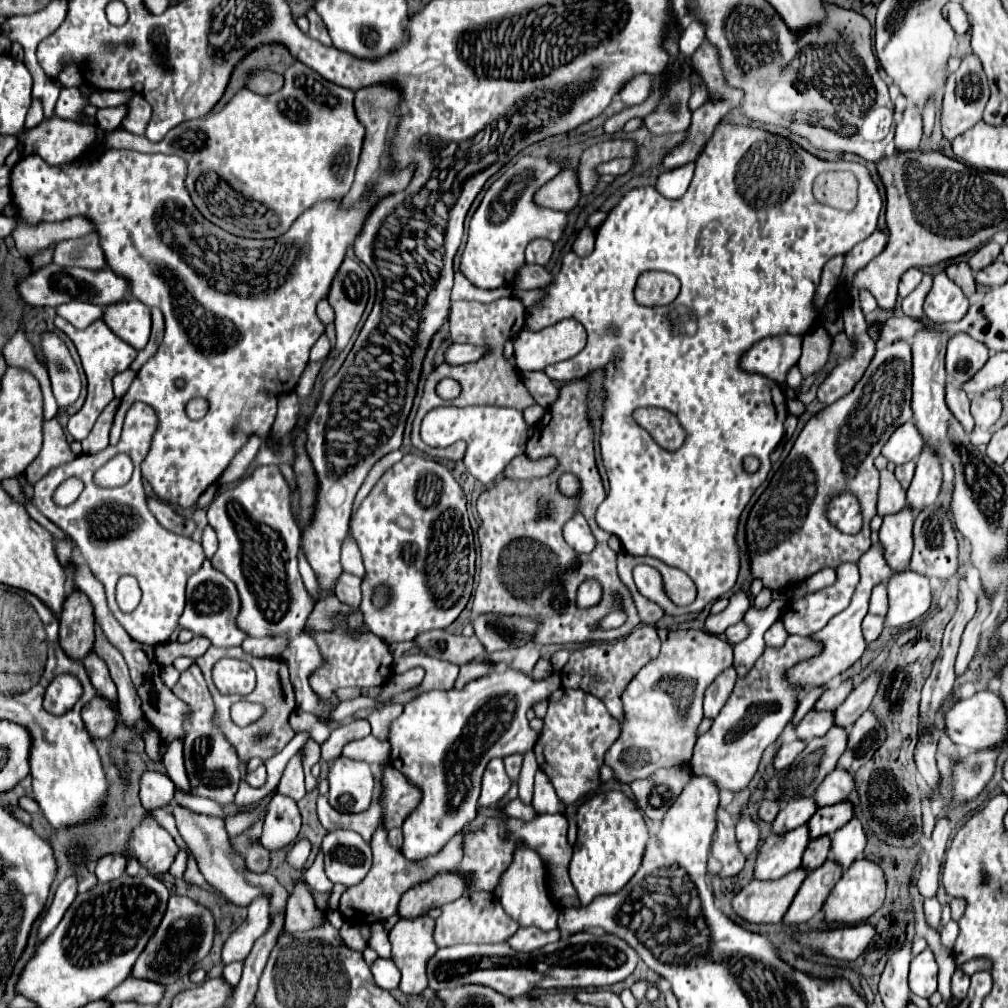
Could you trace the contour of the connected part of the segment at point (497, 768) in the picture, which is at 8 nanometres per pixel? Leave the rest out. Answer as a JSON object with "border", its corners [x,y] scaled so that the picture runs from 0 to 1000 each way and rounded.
{"border":[[[489,753],[479,769],[479,783],[475,791],[475,801],[489,801],[495,793],[503,789],[507,773],[499,763],[499,753]]]}

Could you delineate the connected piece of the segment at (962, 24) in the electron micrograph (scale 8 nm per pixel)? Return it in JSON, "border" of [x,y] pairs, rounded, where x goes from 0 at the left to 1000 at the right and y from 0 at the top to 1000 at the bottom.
{"border":[[[945,3],[941,9],[941,17],[939,21],[943,23],[943,27],[947,29],[949,35],[957,35],[961,29],[961,21],[959,21],[959,13],[955,11],[955,7],[951,3]]]}

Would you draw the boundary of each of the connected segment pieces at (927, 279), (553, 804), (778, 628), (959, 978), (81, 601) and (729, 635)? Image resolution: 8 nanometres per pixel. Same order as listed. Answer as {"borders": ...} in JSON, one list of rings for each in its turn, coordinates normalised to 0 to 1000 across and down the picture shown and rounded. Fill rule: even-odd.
{"borders":[[[[918,273],[916,279],[912,281],[912,285],[908,285],[908,289],[896,297],[894,307],[896,307],[896,311],[900,314],[904,314],[904,316],[914,316],[916,314],[914,303],[916,303],[916,297],[918,297],[920,289],[924,287],[924,277],[926,277],[924,273]]],[[[533,765],[531,769],[531,789],[529,789],[529,803],[537,807],[561,807],[561,797],[551,789],[551,783],[547,781],[547,775],[539,765]]],[[[771,614],[759,628],[759,640],[761,642],[775,642],[775,638],[779,638],[783,632],[781,624],[777,622],[777,616]]],[[[945,965],[945,971],[943,971],[945,989],[955,991],[959,987],[959,981],[961,981],[961,969],[957,965]]],[[[72,584],[59,610],[59,636],[63,646],[74,654],[82,654],[92,640],[92,622],[94,612],[90,596],[78,584]]],[[[731,618],[731,620],[725,620],[725,622],[719,626],[719,634],[721,634],[725,640],[729,640],[729,638],[737,636],[737,634],[741,632],[741,628],[743,628],[741,620],[739,620],[739,618]]]]}

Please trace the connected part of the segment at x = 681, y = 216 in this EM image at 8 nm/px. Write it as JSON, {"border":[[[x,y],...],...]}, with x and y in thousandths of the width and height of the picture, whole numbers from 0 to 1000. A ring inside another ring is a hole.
{"border":[[[715,118],[711,122],[705,138],[701,140],[697,152],[689,160],[689,174],[688,174],[686,184],[684,184],[684,188],[682,188],[682,191],[678,195],[662,197],[650,186],[630,186],[624,191],[620,191],[616,195],[616,199],[604,209],[598,223],[592,227],[588,251],[584,255],[572,255],[570,251],[563,251],[559,255],[557,267],[551,273],[549,281],[539,285],[539,297],[533,303],[523,307],[523,324],[525,326],[539,326],[539,324],[545,324],[545,322],[549,322],[549,320],[553,320],[557,316],[563,316],[563,314],[572,316],[582,326],[582,344],[568,356],[545,362],[541,366],[541,370],[551,378],[563,379],[580,374],[584,370],[592,368],[592,366],[600,368],[600,376],[598,376],[600,398],[598,398],[598,414],[596,414],[596,455],[598,455],[598,461],[600,461],[600,467],[602,467],[602,473],[604,473],[604,489],[602,489],[602,495],[594,501],[590,515],[592,515],[592,521],[596,525],[600,525],[602,529],[608,529],[608,531],[612,531],[616,535],[616,539],[618,539],[618,543],[620,543],[620,547],[624,551],[652,553],[652,555],[660,557],[662,561],[680,566],[688,574],[688,578],[691,580],[691,594],[682,602],[674,602],[674,600],[666,598],[664,594],[660,598],[654,596],[654,600],[660,604],[662,610],[693,608],[697,602],[707,598],[711,592],[715,592],[717,588],[721,588],[729,580],[729,574],[731,574],[731,568],[733,568],[733,551],[731,551],[731,541],[729,541],[731,517],[733,517],[735,507],[743,499],[747,487],[759,477],[759,473],[761,473],[761,469],[765,465],[763,449],[771,443],[771,439],[777,434],[777,418],[779,418],[779,414],[783,410],[779,390],[767,376],[735,366],[733,358],[735,358],[737,350],[743,348],[751,338],[755,338],[759,334],[775,332],[775,330],[785,330],[785,332],[795,334],[795,332],[801,332],[809,322],[816,320],[818,304],[814,307],[809,305],[809,290],[813,285],[816,263],[826,253],[840,251],[840,247],[844,247],[846,243],[850,243],[852,239],[856,239],[858,235],[862,235],[868,229],[870,215],[872,215],[872,209],[874,209],[874,201],[876,199],[874,199],[872,188],[870,188],[868,180],[864,178],[864,172],[862,172],[862,168],[858,164],[848,162],[848,160],[816,160],[816,158],[805,154],[803,150],[799,150],[795,144],[791,144],[791,142],[779,138],[779,136],[767,134],[767,132],[757,130],[753,126],[743,126],[743,124],[735,124],[735,122]],[[826,168],[842,168],[842,170],[846,170],[850,174],[850,178],[852,178],[852,201],[850,201],[848,209],[826,207],[822,203],[813,201],[807,195],[807,191],[805,191],[807,178],[813,172],[826,170]],[[644,267],[668,271],[676,279],[676,289],[674,289],[670,299],[666,299],[664,303],[654,303],[654,305],[632,303],[632,299],[628,297],[630,279],[638,269],[644,269]],[[632,404],[656,404],[656,406],[662,406],[662,408],[670,410],[676,424],[682,430],[680,439],[676,441],[676,445],[672,445],[670,449],[664,449],[662,445],[654,443],[638,424],[632,424],[632,420],[628,416],[628,408]],[[739,453],[751,453],[755,457],[755,461],[753,461],[753,465],[749,469],[739,467],[739,463],[737,463]]]}

